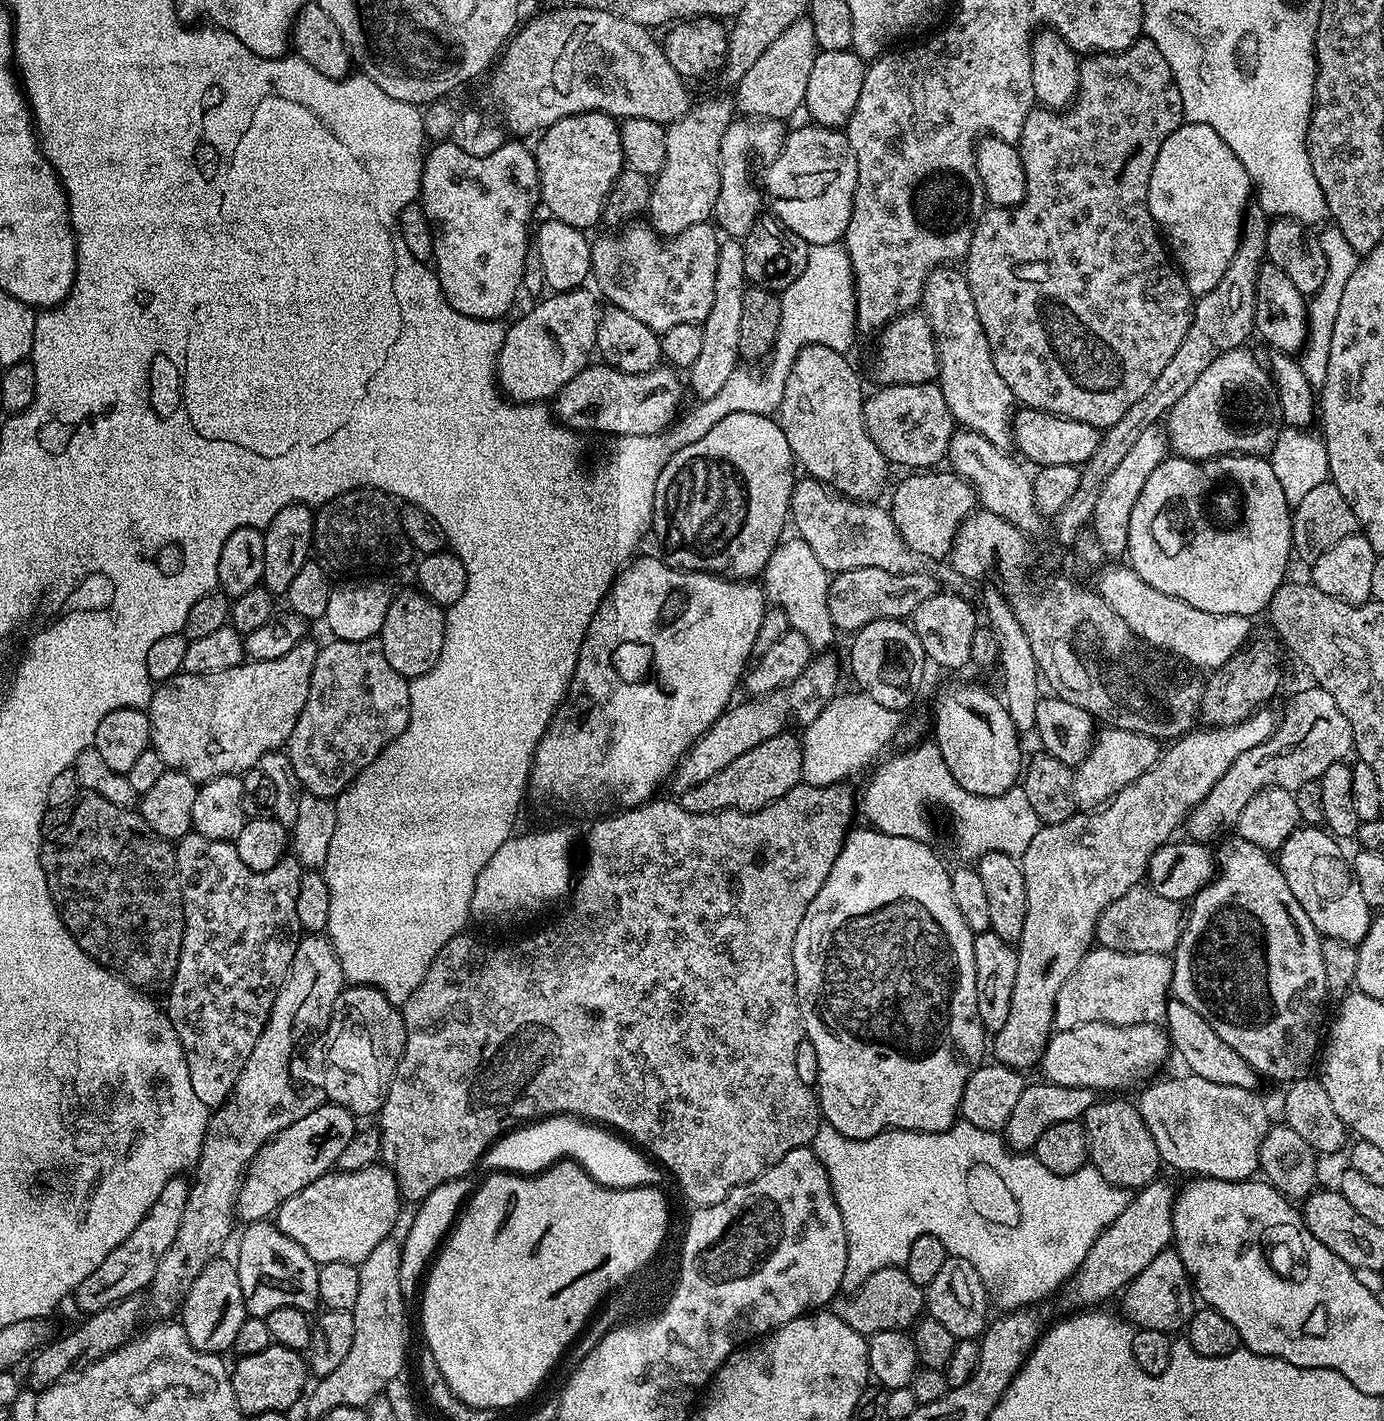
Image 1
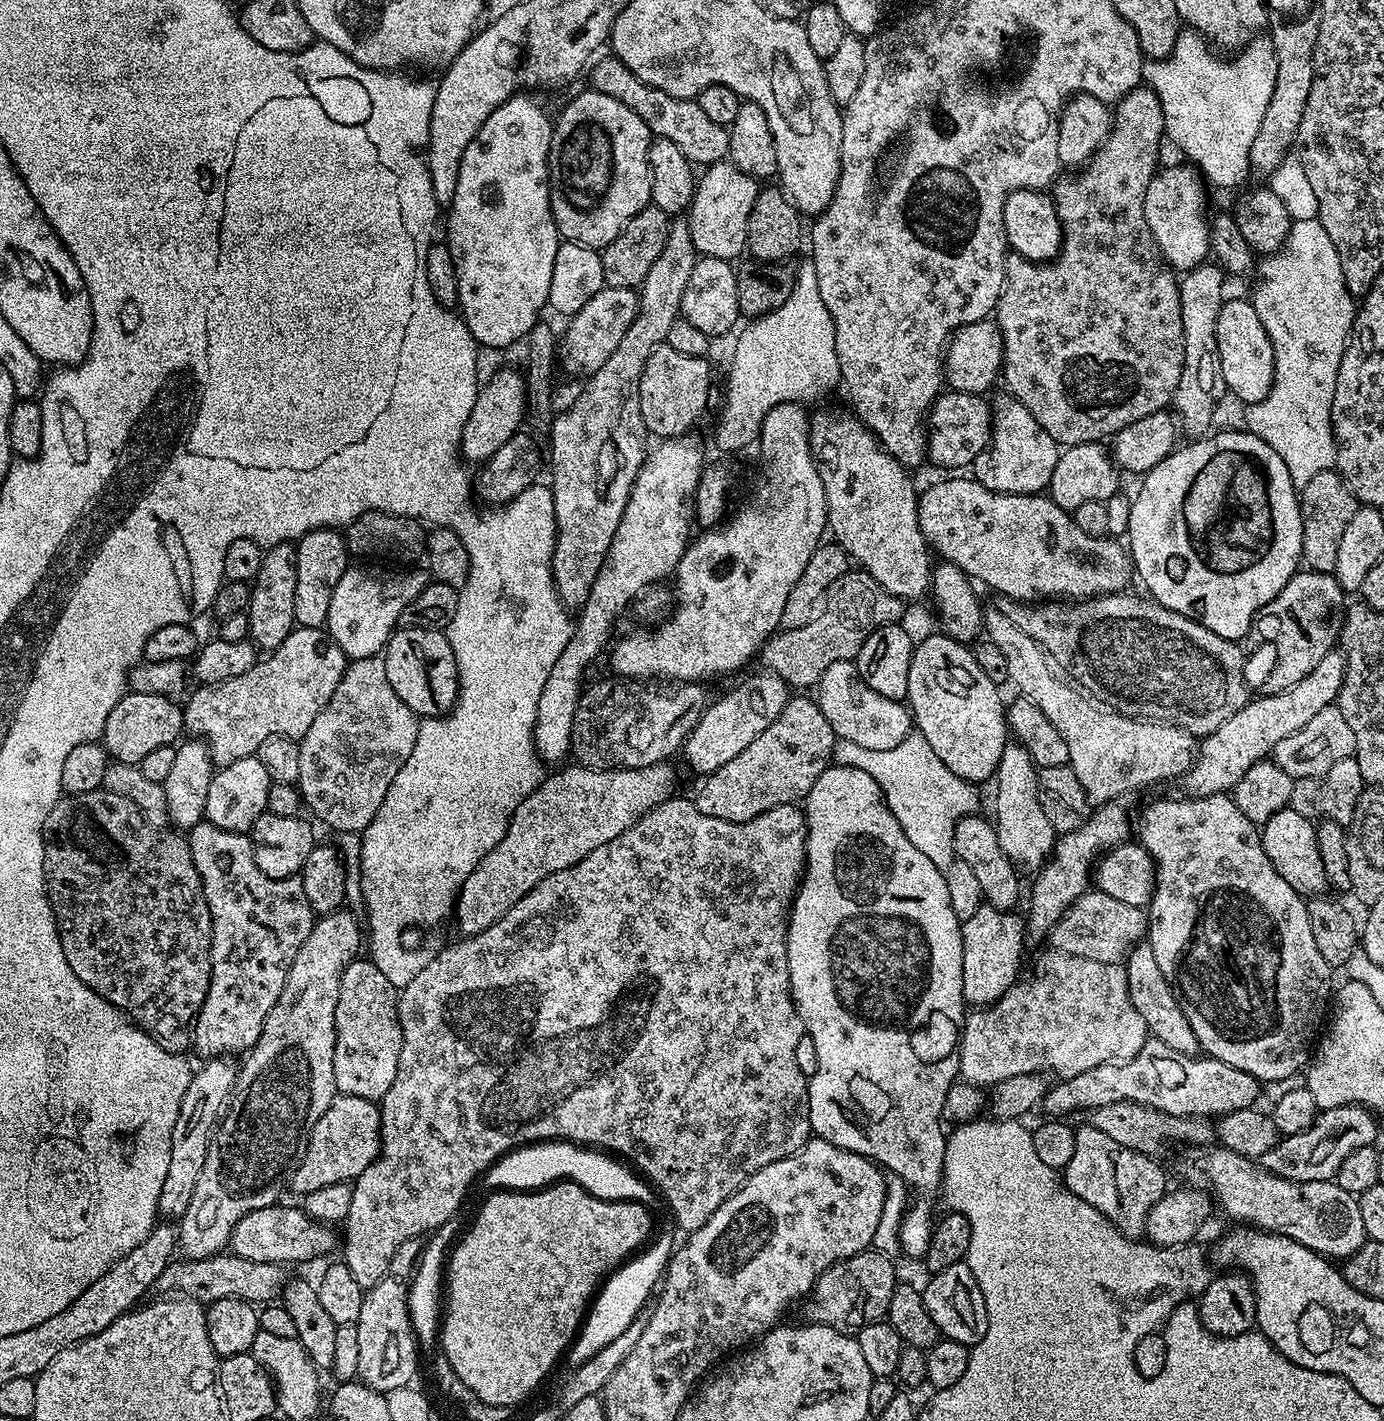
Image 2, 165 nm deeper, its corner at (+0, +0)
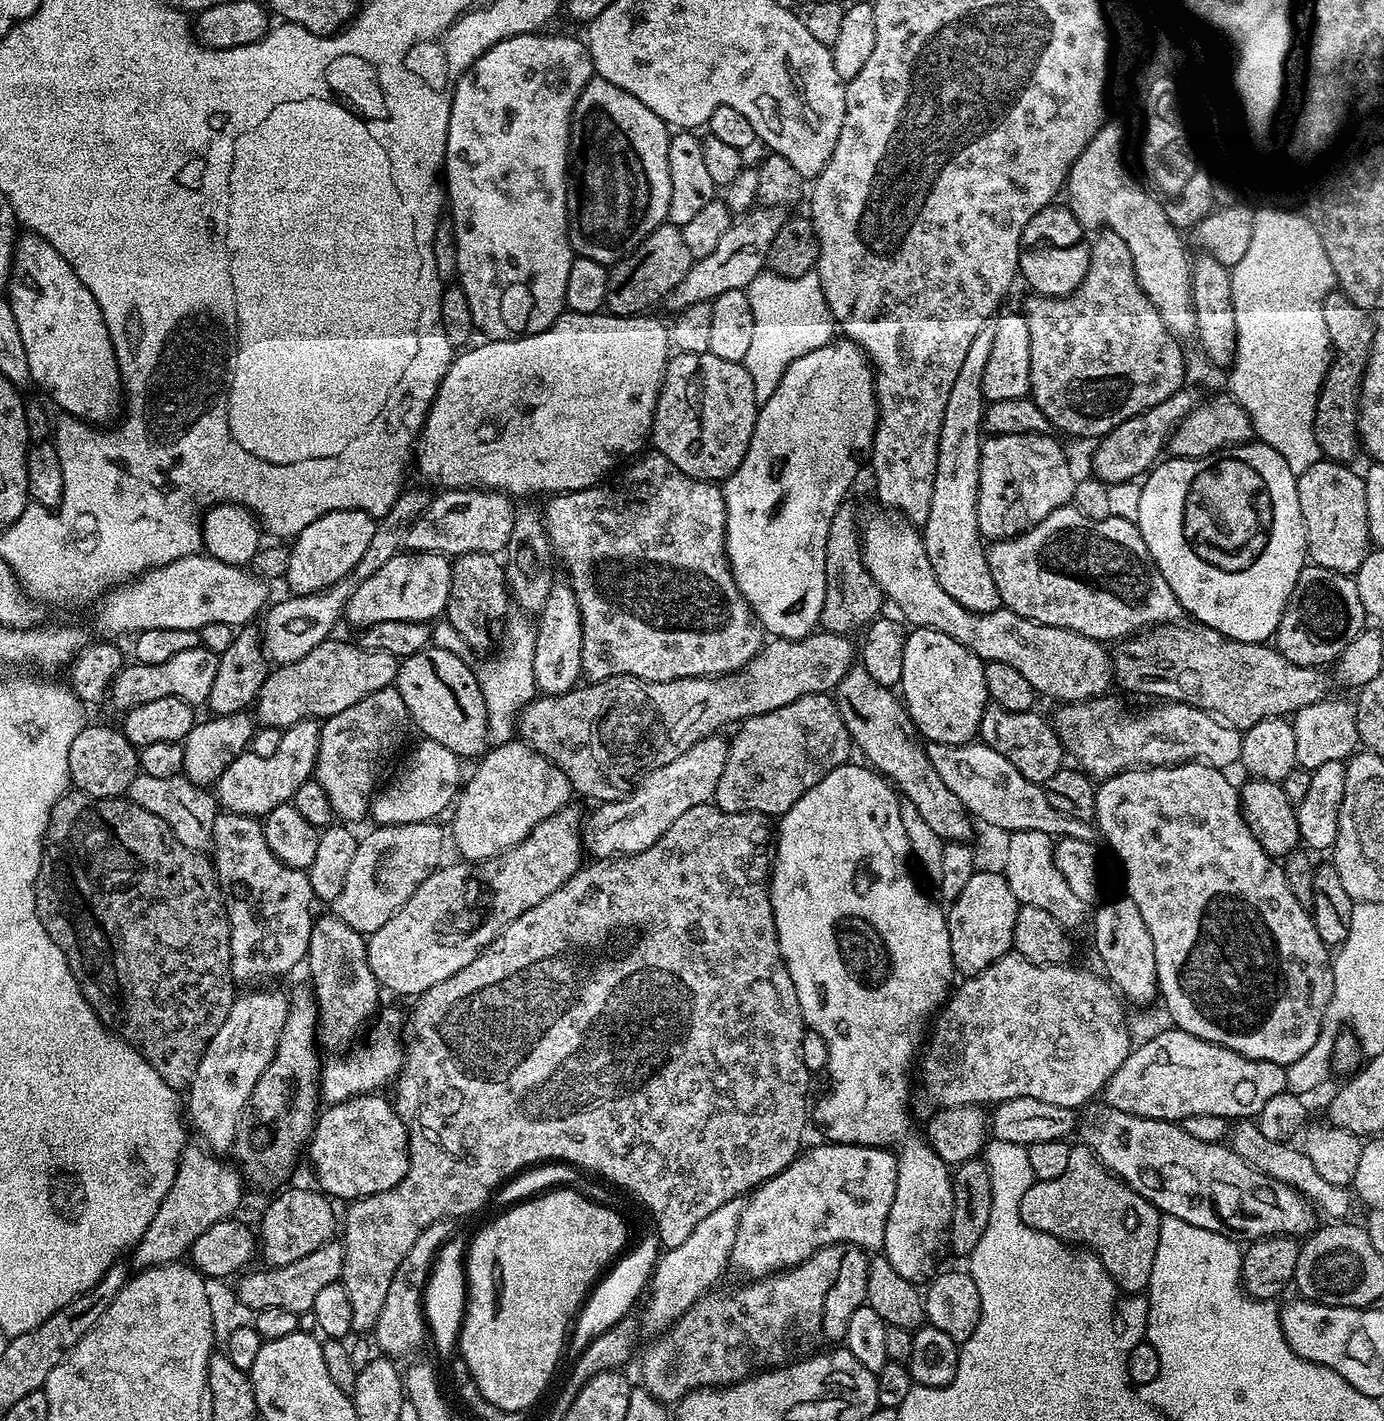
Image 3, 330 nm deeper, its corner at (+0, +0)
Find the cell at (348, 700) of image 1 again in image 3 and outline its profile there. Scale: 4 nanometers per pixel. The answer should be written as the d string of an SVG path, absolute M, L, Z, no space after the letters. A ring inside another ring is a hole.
M395 686L376 690L362 698L362 702L346 706L346 710L321 723L314 778L322 790L326 790L326 798L330 798L332 814L337 821L353 822L369 815L372 797L381 783L380 775L403 746L408 728L410 732L406 702L402 702L402 694L398 694Z

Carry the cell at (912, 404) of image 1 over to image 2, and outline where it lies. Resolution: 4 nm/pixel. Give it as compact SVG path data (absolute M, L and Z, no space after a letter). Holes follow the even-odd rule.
M945 391L937 396L930 409L930 431L926 436L926 456L940 468L964 470L982 454L992 440L993 405L975 392Z

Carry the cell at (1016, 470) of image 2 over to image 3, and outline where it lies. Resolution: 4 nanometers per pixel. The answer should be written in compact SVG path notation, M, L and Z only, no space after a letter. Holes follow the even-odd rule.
M1048 434L989 435L980 446L980 481L978 482L978 526L985 541L1012 540L1029 532L1048 514L1065 507L1071 501L1077 477L1060 449L1060 444Z

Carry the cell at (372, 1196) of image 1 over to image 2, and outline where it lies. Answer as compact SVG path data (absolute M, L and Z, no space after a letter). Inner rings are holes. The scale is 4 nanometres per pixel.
M277 1202L246 1214L234 1226L230 1241L231 1255L250 1258L250 1262L266 1262L267 1264L304 1264L307 1260L316 1260L324 1256L332 1247L337 1247L338 1236L331 1227L317 1224L303 1207L283 1208L283 1203Z

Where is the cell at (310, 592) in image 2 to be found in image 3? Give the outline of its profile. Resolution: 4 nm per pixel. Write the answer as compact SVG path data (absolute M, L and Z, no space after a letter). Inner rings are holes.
M334 510L314 518L306 530L302 530L291 541L289 547L289 568L283 579L288 582L288 592L293 596L305 596L334 586L366 553L371 538L375 534L377 521L362 510Z

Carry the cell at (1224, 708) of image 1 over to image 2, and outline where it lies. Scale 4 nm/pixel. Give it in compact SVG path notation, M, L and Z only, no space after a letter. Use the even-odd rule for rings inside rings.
M1296 571L1279 594L1260 609L1254 621L1254 636L1272 644L1272 652L1276 655L1264 680L1263 691L1286 690L1286 686L1294 686L1294 682L1306 678L1306 674L1310 674L1310 670L1337 647L1345 611L1346 593L1333 573Z

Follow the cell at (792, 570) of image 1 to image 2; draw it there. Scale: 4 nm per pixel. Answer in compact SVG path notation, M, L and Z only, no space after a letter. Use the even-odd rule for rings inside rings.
M851 660L830 662L826 666L814 699L839 739L866 746L866 750L892 750L914 728L909 709L901 701L882 698L878 690L870 690Z

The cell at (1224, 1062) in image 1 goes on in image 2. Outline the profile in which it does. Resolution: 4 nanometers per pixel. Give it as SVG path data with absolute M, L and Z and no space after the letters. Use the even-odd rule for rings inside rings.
M1146 942L1137 944L1128 953L1128 959L1124 961L1122 967L1130 990L1130 1002L1134 1002L1134 1008L1138 1010L1138 1014L1142 1014L1151 1039L1166 1042L1166 1046L1170 1046L1170 1050L1178 1050L1178 1054L1197 1055L1201 1051L1198 1038L1194 1030L1190 1030L1186 1014L1182 1014L1176 995L1166 982L1166 974L1162 974L1162 969L1158 967L1158 962L1154 959L1154 950L1150 945Z

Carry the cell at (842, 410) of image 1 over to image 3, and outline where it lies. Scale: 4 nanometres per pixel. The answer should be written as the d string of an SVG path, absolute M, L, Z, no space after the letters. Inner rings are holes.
M880 510L865 524L863 521L860 553L866 570L870 570L870 578L878 582L887 603L893 604L909 625L938 630L985 662L1014 666L1014 670L1018 670L1018 674L1022 674L1041 697L1079 704L1095 700L1111 689L1108 687L1113 687L1110 652L1104 649L1107 647L1101 641L1086 638L1074 630L1027 620L1003 606L993 612L971 612L966 610L966 606L958 606L958 602L938 586L934 566L930 566L930 558L926 558L923 535L903 516Z

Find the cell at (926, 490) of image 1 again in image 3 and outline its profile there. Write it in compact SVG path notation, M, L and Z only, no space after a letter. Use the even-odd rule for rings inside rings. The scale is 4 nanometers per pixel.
M1065 506L1021 536L989 543L986 551L1001 605L1027 620L1074 630L1091 640L1119 642L1181 619L1182 609L1178 598L1174 598L1174 590L1170 590L1170 582L1162 578L1154 558L1150 558L1150 550L1146 550L1135 523L1126 518L1107 516L1091 520L1078 514L1076 508Z

